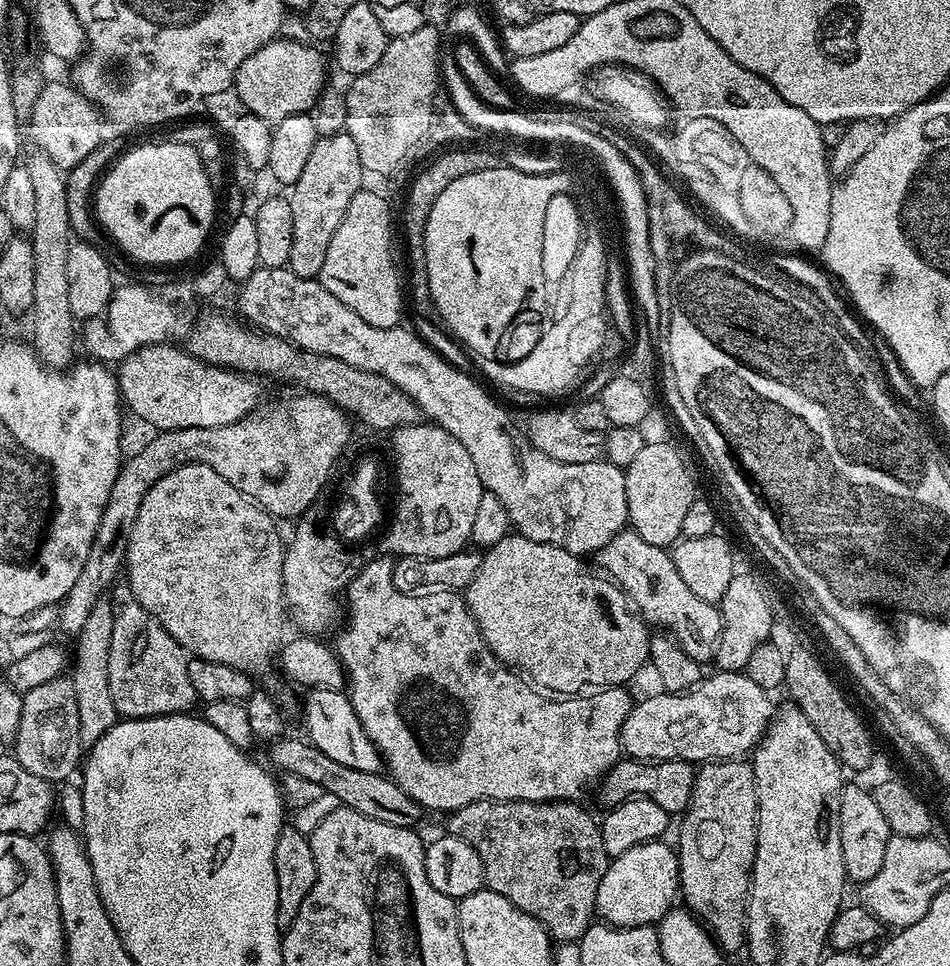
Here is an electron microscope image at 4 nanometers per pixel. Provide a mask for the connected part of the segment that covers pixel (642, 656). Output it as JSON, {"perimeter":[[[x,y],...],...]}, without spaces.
{"perimeter":[[[519,534],[503,536],[492,548],[483,553],[480,561],[478,574],[470,582],[470,586],[463,593],[465,602],[468,604],[470,614],[475,618],[476,625],[484,635],[484,641],[490,646],[490,650],[497,658],[509,668],[519,670],[533,685],[547,690],[552,694],[580,694],[589,684],[589,689],[599,690],[601,688],[614,688],[627,685],[627,680],[632,680],[640,672],[640,667],[649,663],[648,641],[650,639],[649,625],[644,623],[640,613],[632,607],[628,595],[623,592],[620,585],[607,575],[601,574],[587,559],[570,554],[558,546],[550,546],[546,542],[534,542],[530,538]]]}

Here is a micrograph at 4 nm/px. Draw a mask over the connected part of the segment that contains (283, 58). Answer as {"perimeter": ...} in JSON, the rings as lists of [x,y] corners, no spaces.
{"perimeter":[[[274,39],[250,54],[250,58],[246,58],[242,66],[238,66],[234,81],[234,93],[244,103],[243,111],[252,112],[269,122],[290,118],[290,114],[308,112],[316,105],[317,98],[326,88],[324,60],[318,49],[311,48],[316,46],[284,39]]]}

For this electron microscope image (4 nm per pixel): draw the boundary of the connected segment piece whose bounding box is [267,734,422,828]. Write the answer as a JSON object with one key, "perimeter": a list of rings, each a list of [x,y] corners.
{"perimeter":[[[291,734],[271,741],[267,748],[273,769],[281,768],[281,773],[297,775],[298,778],[306,778],[307,781],[322,786],[324,793],[336,799],[337,805],[358,810],[358,814],[366,818],[374,818],[378,822],[390,822],[390,826],[416,828],[421,823],[420,805],[415,804],[410,794],[406,794],[406,790],[402,790],[393,782],[392,777],[383,771],[350,770],[350,766],[342,766],[342,762],[334,762],[334,758],[326,758],[326,754],[322,754],[322,750],[315,748],[307,739],[299,740]]]}

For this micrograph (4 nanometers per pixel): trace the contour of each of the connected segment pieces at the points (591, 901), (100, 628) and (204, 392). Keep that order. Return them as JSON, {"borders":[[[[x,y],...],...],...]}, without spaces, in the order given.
{"borders":[[[[479,800],[462,806],[447,817],[447,831],[470,842],[482,858],[484,888],[502,894],[518,910],[530,914],[547,930],[553,941],[579,941],[580,935],[590,927],[596,916],[598,882],[608,869],[609,855],[602,846],[602,834],[597,817],[592,817],[576,802],[522,802],[521,800]]],[[[102,598],[90,610],[86,626],[75,637],[76,661],[71,661],[70,678],[74,682],[74,698],[78,698],[78,726],[80,727],[80,746],[87,750],[114,726],[118,719],[114,701],[110,699],[110,633],[114,630],[111,599]]],[[[172,342],[146,346],[118,364],[118,383],[120,398],[125,409],[128,408],[140,420],[153,424],[153,429],[189,428],[190,426],[226,426],[257,411],[260,400],[259,379],[243,372],[233,372],[231,368],[219,368],[217,364],[205,364],[193,356],[191,351],[175,348]]]]}

